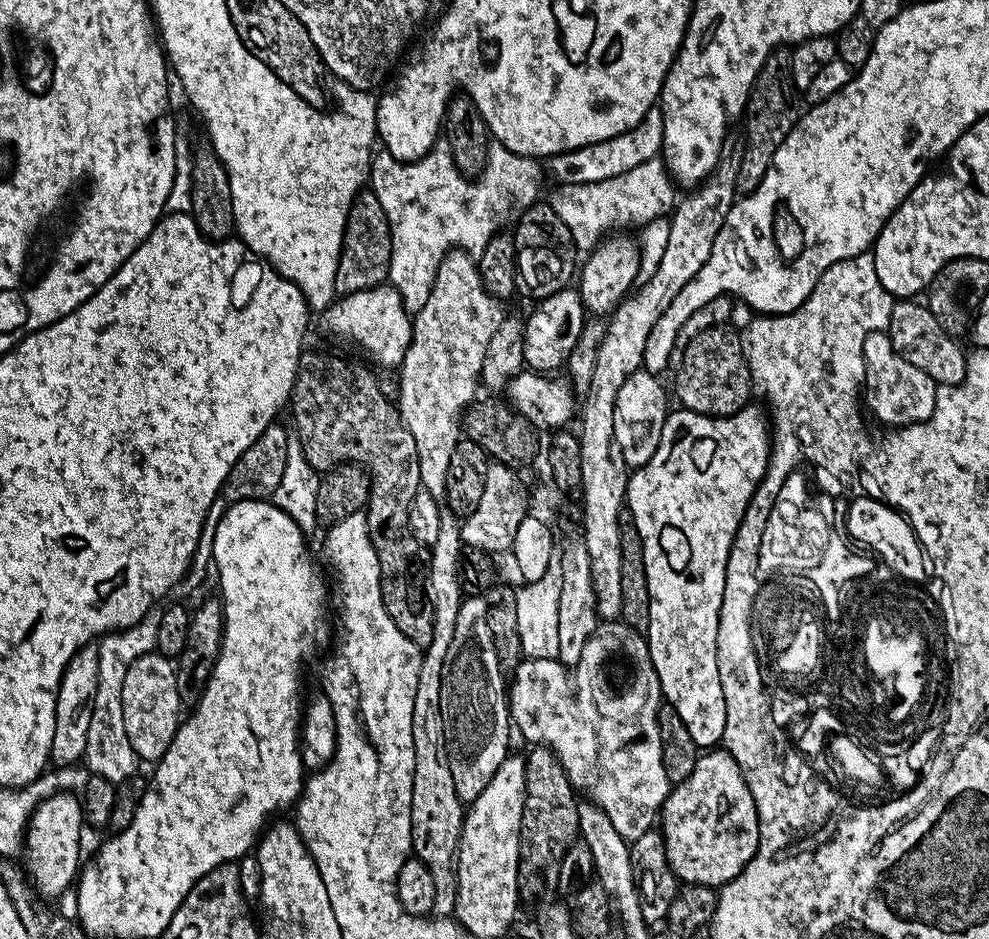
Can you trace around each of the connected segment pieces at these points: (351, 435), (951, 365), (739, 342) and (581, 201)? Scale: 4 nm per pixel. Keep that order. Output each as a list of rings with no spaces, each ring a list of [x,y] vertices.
[[[301,351],[300,365],[296,371],[296,381],[290,397],[290,412],[296,423],[294,435],[301,442],[306,462],[315,465],[318,460],[331,462],[351,462],[359,464],[368,472],[372,485],[368,507],[364,509],[366,526],[374,554],[378,554],[380,567],[380,585],[386,614],[394,618],[394,626],[413,640],[421,650],[430,646],[434,634],[434,610],[432,599],[428,597],[428,557],[425,545],[414,538],[408,525],[410,502],[422,491],[420,467],[418,466],[418,446],[414,446],[414,434],[404,425],[400,409],[379,389],[377,373],[371,372],[364,364],[355,364],[352,360],[343,360],[340,356],[327,356],[324,352]]]
[[[904,298],[893,303],[890,323],[892,323],[892,328],[890,327],[892,345],[908,362],[914,362],[914,366],[930,374],[930,378],[935,380],[937,385],[961,384],[964,381],[964,376],[969,371],[969,357],[967,355],[964,357],[959,342],[952,340],[956,339],[953,333],[940,325],[927,303],[917,302],[912,298]]]
[[[730,328],[706,329],[687,343],[682,366],[674,372],[681,409],[719,418],[733,416],[749,403],[751,396],[748,395],[754,392],[754,385],[744,357],[744,341],[739,331],[731,332]]]
[[[657,158],[650,162],[642,162],[642,166],[634,166],[634,170],[626,170],[626,174],[618,174],[618,178],[606,178],[602,182],[590,182],[589,184],[560,184],[553,190],[550,203],[554,214],[558,214],[558,218],[562,218],[562,222],[566,222],[577,249],[584,254],[597,248],[601,240],[617,230],[632,230],[628,228],[640,228],[643,224],[648,224],[641,230],[640,236],[638,235],[639,279],[645,281],[651,278],[654,270],[658,270],[658,262],[662,262],[662,253],[666,251],[666,242],[670,239],[670,219],[664,217],[673,211],[674,205],[677,203],[676,191],[678,191],[677,185],[668,175],[668,169],[665,168],[663,159]]]

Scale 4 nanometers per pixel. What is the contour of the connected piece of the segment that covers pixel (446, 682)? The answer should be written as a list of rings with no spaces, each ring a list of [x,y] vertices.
[[[470,596],[458,610],[458,623],[454,625],[454,638],[450,638],[450,650],[446,650],[446,662],[442,666],[442,722],[444,745],[448,751],[450,775],[454,777],[454,790],[465,802],[476,800],[498,771],[498,766],[510,754],[508,748],[509,693],[506,691],[506,676],[500,670],[498,654],[494,650],[494,634],[490,634],[488,614],[490,604],[484,596]]]

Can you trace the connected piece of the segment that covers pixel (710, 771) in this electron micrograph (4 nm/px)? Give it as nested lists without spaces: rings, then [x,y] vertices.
[[[708,750],[697,759],[690,778],[675,785],[665,798],[658,824],[662,829],[668,864],[677,881],[684,884],[723,886],[730,883],[746,867],[750,858],[754,858],[760,845],[758,810],[754,806],[750,786],[746,786],[746,778],[738,762],[727,750]]]

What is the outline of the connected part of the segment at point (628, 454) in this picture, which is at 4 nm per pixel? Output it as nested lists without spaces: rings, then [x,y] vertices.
[[[641,370],[632,375],[618,394],[614,410],[614,438],[620,459],[632,470],[654,458],[654,450],[658,450],[658,442],[662,438],[662,426],[668,417],[670,405],[660,380],[659,375]]]

